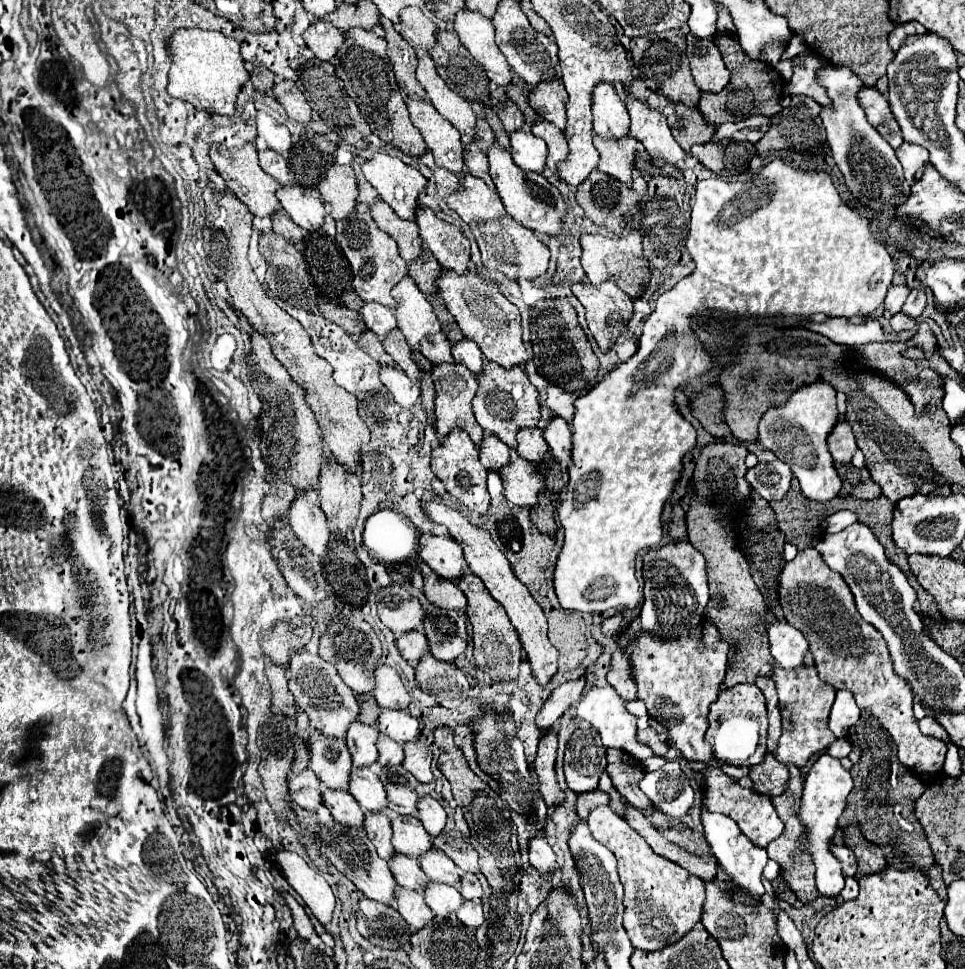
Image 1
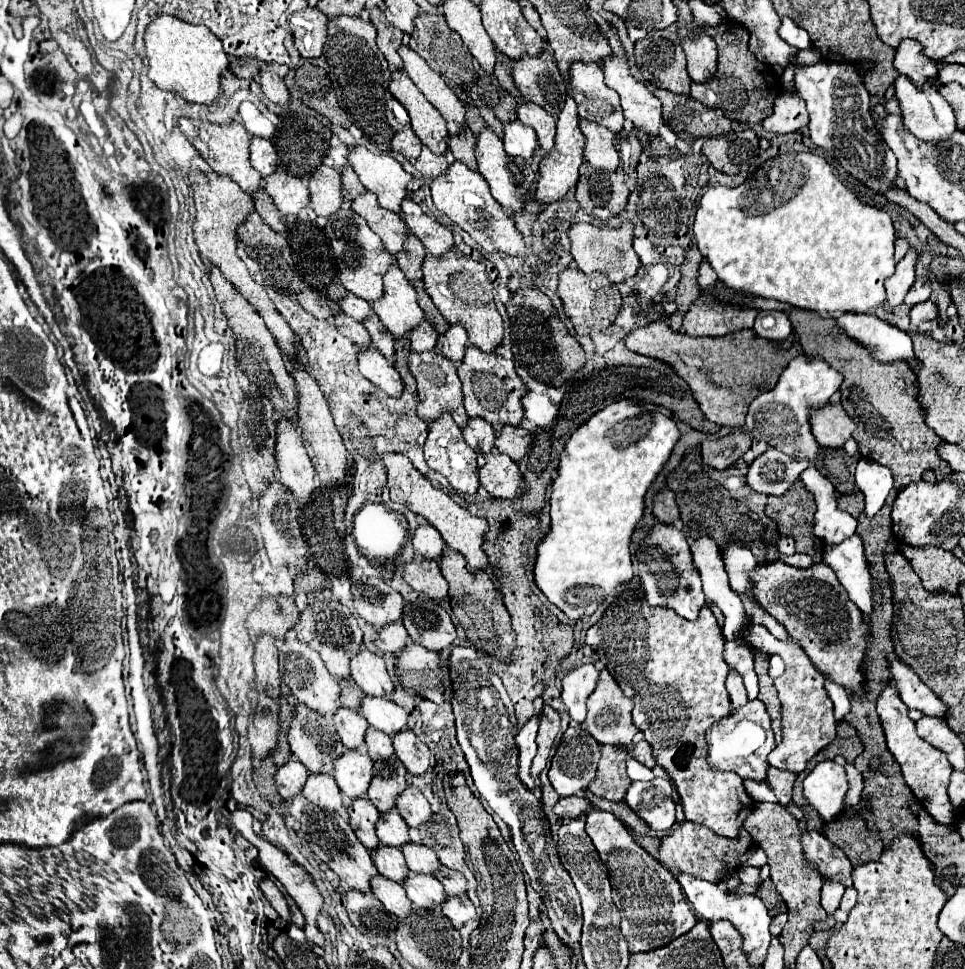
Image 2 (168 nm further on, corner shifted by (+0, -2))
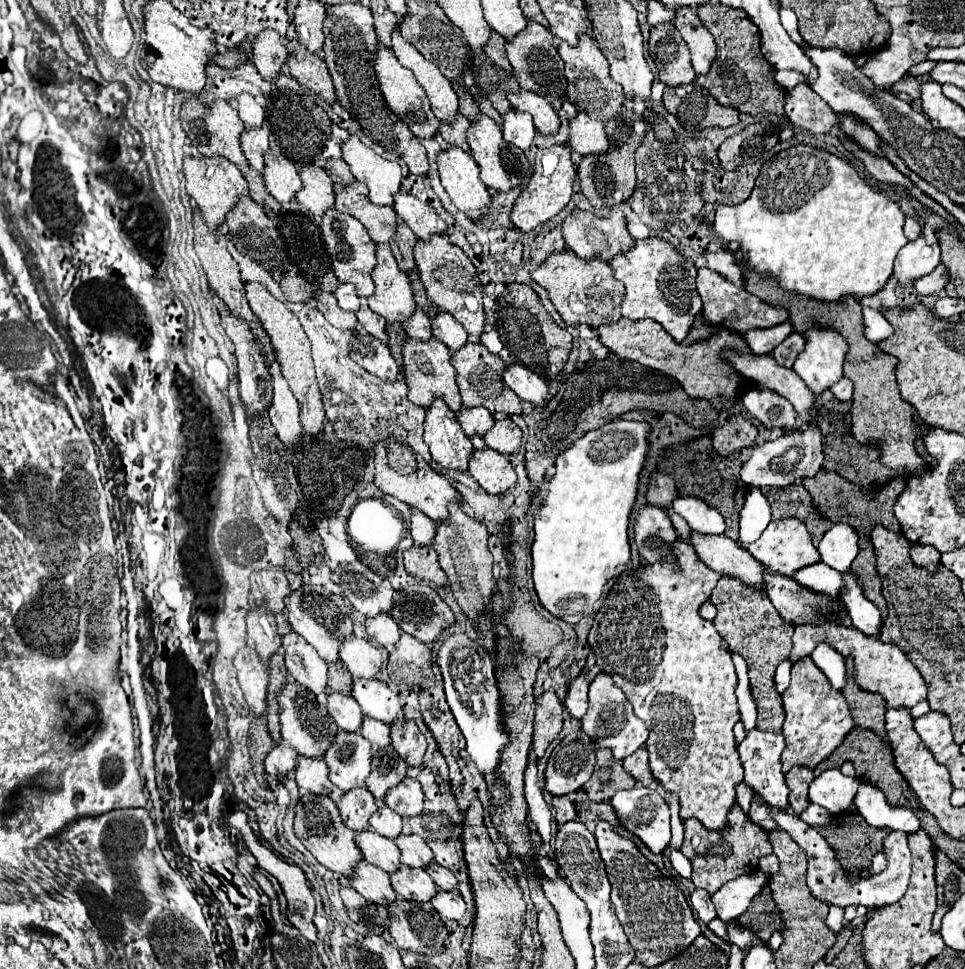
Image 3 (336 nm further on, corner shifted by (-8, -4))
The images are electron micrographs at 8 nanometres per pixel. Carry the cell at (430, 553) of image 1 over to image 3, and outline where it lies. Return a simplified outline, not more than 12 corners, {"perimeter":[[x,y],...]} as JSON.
{"perimeter":[[423,512],[411,516],[411,536],[417,546],[435,538],[435,522]]}

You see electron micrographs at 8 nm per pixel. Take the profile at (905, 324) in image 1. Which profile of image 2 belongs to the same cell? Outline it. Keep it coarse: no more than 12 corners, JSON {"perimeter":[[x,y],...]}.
{"perimeter":[[933,300],[913,306],[911,324],[935,320],[939,316]]}

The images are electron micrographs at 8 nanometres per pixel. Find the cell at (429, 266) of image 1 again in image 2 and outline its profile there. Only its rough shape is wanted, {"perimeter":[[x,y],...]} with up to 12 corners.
{"perimeter":[[411,232],[395,260],[409,280],[421,280],[425,248]]}

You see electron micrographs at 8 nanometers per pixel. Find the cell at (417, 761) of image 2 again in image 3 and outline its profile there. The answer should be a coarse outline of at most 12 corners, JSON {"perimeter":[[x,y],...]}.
{"perimeter":[[413,720],[391,724],[397,754],[423,766],[427,740]]}

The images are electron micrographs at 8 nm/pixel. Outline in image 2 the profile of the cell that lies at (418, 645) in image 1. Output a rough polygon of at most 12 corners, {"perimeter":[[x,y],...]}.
{"perimeter":[[401,620],[377,630],[375,646],[397,654],[409,642]]}

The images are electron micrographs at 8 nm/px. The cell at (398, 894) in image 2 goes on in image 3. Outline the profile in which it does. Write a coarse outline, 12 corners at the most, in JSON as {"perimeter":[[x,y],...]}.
{"perimeter":[[367,862],[355,868],[351,888],[375,904],[397,900],[389,874]]}

